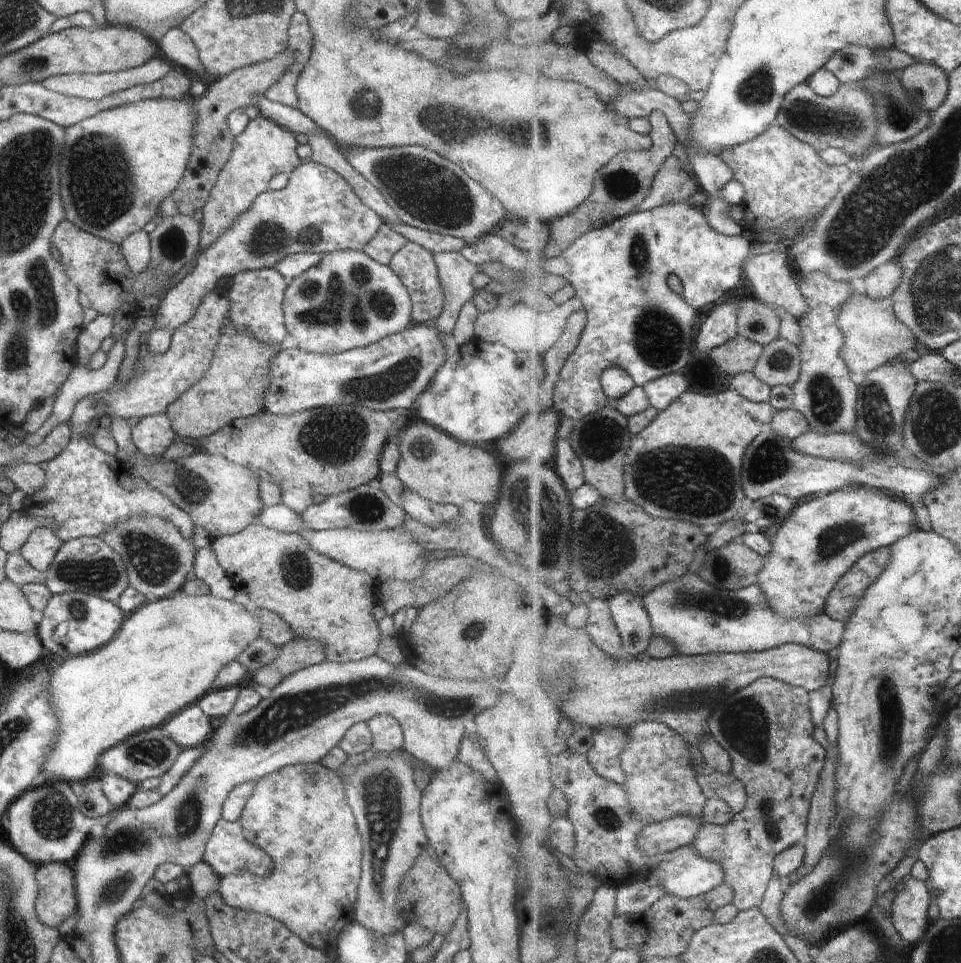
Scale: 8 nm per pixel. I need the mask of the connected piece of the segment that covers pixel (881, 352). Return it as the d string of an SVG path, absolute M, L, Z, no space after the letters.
M865 293L852 297L841 312L839 325L847 336L843 359L847 360L851 372L857 377L863 378L877 368L902 357L904 352L910 352L912 348L922 348L916 333L896 314L893 296L875 299Z

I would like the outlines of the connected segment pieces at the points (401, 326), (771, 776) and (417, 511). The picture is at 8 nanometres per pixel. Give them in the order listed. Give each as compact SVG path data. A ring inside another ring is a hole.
M352 249L326 253L318 264L288 284L283 299L289 343L305 352L317 354L337 354L366 347L386 336L404 331L414 324L412 312L408 290L389 266L372 260L364 251Z
M774 677L759 678L754 684L748 686L748 688L738 691L732 698L719 706L719 715L712 715L712 720L708 720L708 722L710 722L711 735L713 735L716 740L719 740L720 744L732 755L734 763L733 772L746 785L749 799L746 808L741 813L738 813L728 824L717 825L716 823L706 823L700 829L700 832L698 832L698 836L694 839L693 847L699 850L700 856L711 861L719 862L723 866L726 872L725 884L730 889L734 890L734 904L738 906L741 911L760 908L760 906L764 904L764 896L766 896L764 892L768 890L770 880L774 878L775 860L778 859L784 851L802 842L807 836L813 800L818 790L824 767L827 763L827 748L815 737L817 726L813 719L813 712L811 709L811 692L804 687L797 687L796 685L791 685L790 683Z
M404 488L400 495L400 507L409 516L422 524L433 527L440 523L451 523L458 515L461 515L459 507L453 504L436 504L431 500L421 497L419 494Z

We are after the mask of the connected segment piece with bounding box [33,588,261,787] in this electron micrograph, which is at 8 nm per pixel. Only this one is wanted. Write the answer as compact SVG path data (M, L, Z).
M182 588L178 589L172 596L161 598L157 601L146 602L140 605L132 614L126 616L120 630L116 636L94 652L76 655L66 659L64 663L51 672L51 684L49 685L49 693L51 694L51 703L55 708L59 724L55 731L57 732L56 742L53 744L52 750L49 751L49 757L43 764L43 772L33 787L38 784L51 783L52 781L60 781L63 783L70 782L86 782L86 778L95 772L99 766L99 758L104 751L111 746L122 742L127 736L132 736L140 731L153 729L164 725L168 719L184 710L188 705L196 704L206 693L210 692L213 686L213 680L216 678L217 672L228 663L237 660L237 656L242 654L246 647L258 637L261 636L261 622L257 616L253 614L251 607L236 603L234 600L224 600L210 595L188 596Z

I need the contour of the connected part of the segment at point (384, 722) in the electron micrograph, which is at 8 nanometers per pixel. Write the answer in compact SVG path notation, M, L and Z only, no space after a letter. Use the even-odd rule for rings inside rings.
M379 714L365 723L372 731L374 750L390 753L403 748L404 732L392 715Z

